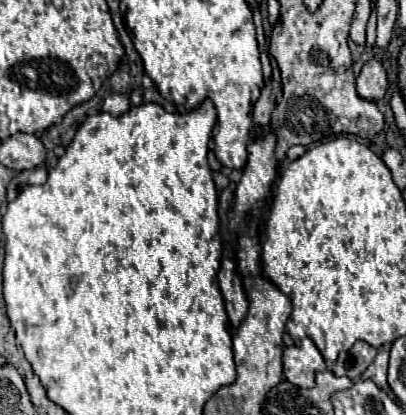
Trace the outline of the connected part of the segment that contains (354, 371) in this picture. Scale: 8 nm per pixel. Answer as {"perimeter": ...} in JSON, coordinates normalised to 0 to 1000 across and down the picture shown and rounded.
{"perimeter":[[[877,824],[857,848],[842,848],[833,858],[833,872],[823,882],[828,906],[857,906],[862,916],[887,916],[887,901],[916,877],[931,843],[901,824]]]}

